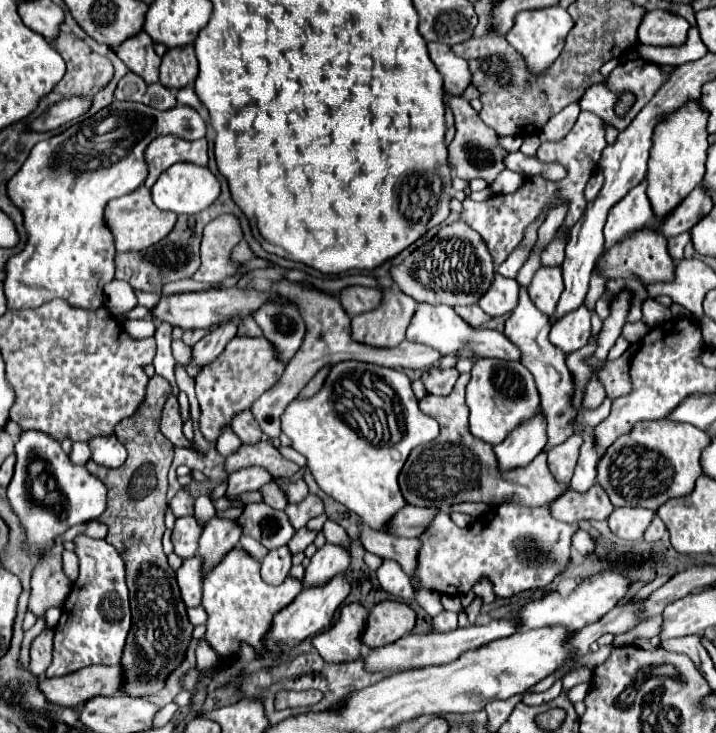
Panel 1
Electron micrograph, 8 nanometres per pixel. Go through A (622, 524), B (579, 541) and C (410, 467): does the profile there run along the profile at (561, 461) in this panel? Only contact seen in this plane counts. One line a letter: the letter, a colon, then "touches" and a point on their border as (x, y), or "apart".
A: apart
B: apart
C: touches (551, 472)

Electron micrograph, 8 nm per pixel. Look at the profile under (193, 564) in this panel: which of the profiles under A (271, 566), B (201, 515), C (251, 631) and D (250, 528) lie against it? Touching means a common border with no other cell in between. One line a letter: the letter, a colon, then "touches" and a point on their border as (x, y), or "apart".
A: apart
B: apart
C: touches (201, 589)
D: apart

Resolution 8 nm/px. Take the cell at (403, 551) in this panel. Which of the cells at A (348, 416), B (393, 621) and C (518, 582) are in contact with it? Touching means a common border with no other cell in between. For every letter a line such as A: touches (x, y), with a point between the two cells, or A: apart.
A: touches (372, 528)
B: apart
C: touches (416, 563)

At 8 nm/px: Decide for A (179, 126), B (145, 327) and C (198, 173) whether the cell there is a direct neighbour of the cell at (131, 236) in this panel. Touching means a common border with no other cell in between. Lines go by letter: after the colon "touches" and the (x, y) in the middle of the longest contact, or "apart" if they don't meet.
A: touches (105, 212)
B: apart
C: touches (161, 208)

